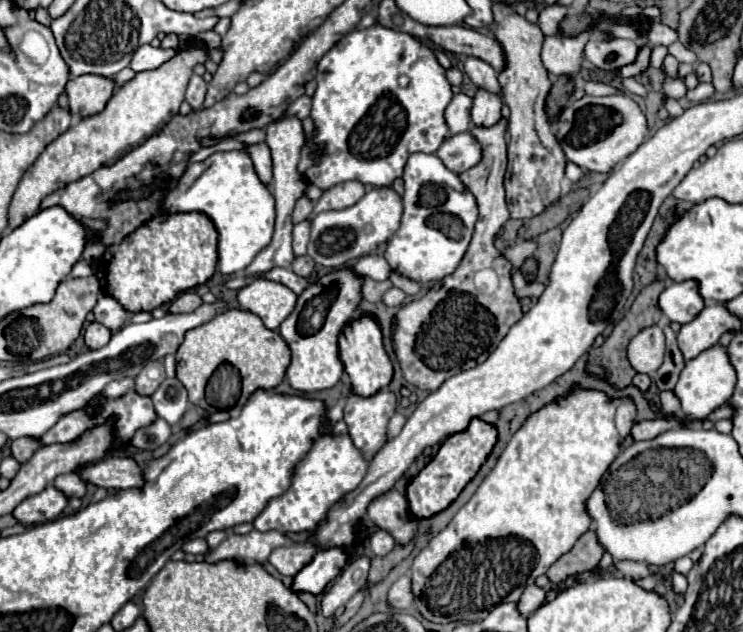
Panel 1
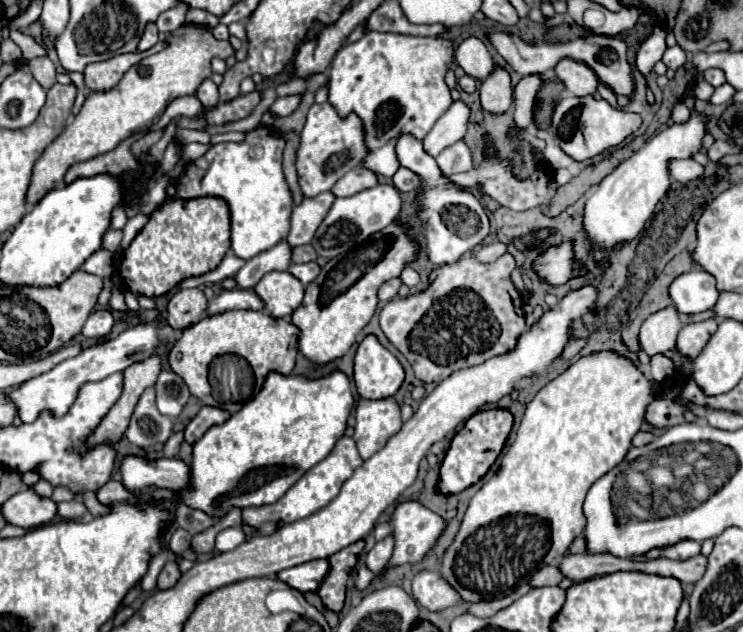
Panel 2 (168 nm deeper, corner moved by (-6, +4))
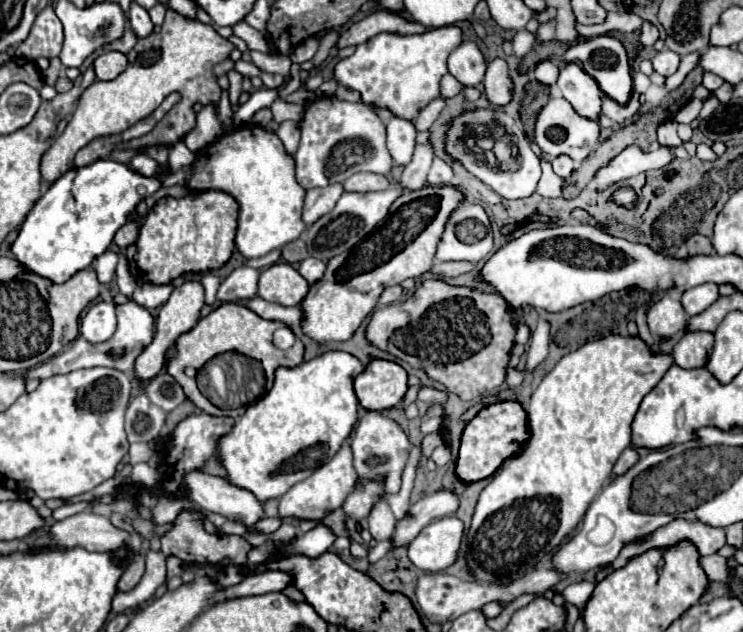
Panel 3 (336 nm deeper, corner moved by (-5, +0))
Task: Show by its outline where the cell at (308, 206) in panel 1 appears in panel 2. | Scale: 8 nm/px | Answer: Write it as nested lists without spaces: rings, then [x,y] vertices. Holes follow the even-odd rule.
[[[328,101],[320,105],[314,103],[308,111],[306,125],[300,133],[300,147],[296,151],[296,171],[302,193],[314,197],[332,189],[344,173],[360,167],[360,161],[364,161],[366,155],[368,149],[364,149],[364,125],[360,125],[360,117],[356,117],[356,113],[340,117]]]

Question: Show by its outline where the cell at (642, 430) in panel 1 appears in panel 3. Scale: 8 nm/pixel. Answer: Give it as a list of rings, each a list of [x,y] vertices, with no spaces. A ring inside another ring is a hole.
[[[627,447],[623,453],[621,453],[621,457],[619,457],[619,461],[615,463],[615,469],[613,469],[613,475],[619,475],[619,473],[625,473],[635,461],[639,459],[639,453],[637,453],[637,449],[635,447]]]

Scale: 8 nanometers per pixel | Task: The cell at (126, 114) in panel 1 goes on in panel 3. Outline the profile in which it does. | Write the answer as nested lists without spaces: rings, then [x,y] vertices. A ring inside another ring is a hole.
[[[167,11],[161,31],[151,33],[147,39],[139,39],[129,53],[129,71],[121,73],[113,81],[95,81],[85,89],[67,129],[53,141],[41,159],[43,183],[51,185],[65,175],[71,169],[75,153],[93,139],[123,133],[137,121],[149,117],[171,93],[179,93],[183,99],[199,101],[201,105],[207,101],[217,103],[221,87],[215,81],[213,67],[225,61],[233,49],[235,45],[223,39],[211,25],[189,21],[175,11]]]

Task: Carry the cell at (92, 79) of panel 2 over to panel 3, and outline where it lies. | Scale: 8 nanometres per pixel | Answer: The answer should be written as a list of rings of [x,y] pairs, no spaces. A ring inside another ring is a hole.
[[[117,51],[103,53],[95,59],[95,75],[101,81],[113,81],[127,69],[127,57]]]

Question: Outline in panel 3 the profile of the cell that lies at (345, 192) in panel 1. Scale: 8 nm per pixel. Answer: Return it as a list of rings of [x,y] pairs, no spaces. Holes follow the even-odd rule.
[[[355,173],[343,183],[345,191],[381,191],[387,187],[389,181],[377,173]]]

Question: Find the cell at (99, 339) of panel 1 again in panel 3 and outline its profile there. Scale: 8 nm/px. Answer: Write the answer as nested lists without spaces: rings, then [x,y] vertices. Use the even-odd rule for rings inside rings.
[[[95,303],[85,317],[81,319],[79,333],[89,343],[103,343],[115,333],[115,305],[113,303]]]

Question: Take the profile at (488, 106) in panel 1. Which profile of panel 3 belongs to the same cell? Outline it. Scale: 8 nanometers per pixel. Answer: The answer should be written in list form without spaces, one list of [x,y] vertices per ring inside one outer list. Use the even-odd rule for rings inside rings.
[[[493,59],[485,73],[485,95],[491,105],[505,107],[513,99],[513,81],[509,77],[509,67],[503,59]]]

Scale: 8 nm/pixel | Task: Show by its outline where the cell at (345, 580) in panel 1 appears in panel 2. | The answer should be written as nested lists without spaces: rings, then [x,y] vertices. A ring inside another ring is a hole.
[[[388,535],[384,541],[378,541],[378,543],[370,549],[370,553],[366,555],[366,565],[368,565],[374,573],[378,573],[378,571],[384,569],[384,565],[390,561],[390,557],[392,557],[392,535]]]

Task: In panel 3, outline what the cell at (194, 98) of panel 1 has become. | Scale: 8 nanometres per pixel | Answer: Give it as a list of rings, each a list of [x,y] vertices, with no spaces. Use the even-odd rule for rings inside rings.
[[[207,103],[197,113],[195,127],[185,135],[185,145],[196,154],[199,149],[205,148],[205,145],[211,145],[219,139],[221,139],[221,123],[215,115],[215,105]]]

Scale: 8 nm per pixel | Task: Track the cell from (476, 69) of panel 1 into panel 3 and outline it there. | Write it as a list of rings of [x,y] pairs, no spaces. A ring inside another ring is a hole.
[[[463,41],[449,55],[449,73],[465,87],[475,87],[483,81],[487,61],[475,41]]]

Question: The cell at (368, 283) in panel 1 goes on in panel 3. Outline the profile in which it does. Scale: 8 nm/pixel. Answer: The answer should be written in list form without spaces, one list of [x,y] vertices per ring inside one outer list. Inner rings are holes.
[[[393,285],[393,287],[387,287],[381,297],[379,297],[379,305],[391,305],[395,301],[399,301],[403,297],[403,287],[401,285]]]

